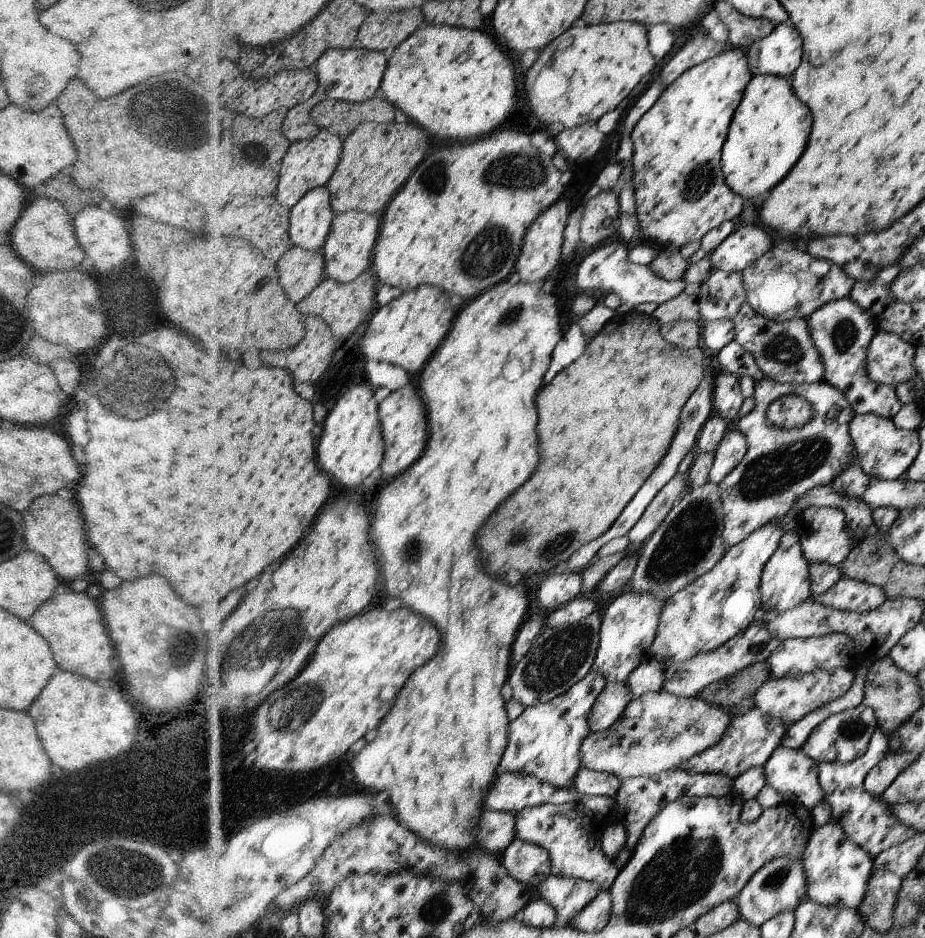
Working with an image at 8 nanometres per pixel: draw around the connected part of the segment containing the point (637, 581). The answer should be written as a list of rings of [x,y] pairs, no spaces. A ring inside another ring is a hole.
[[[708,481],[701,487],[688,490],[678,502],[674,503],[672,510],[662,519],[662,522],[659,522],[658,528],[652,534],[650,540],[640,550],[638,562],[630,582],[631,588],[638,593],[654,593],[664,600],[676,595],[678,591],[696,582],[698,578],[721,562],[726,552],[724,532],[725,513],[719,486]]]

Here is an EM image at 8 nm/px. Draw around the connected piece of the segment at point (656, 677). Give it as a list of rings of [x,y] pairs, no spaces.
[[[650,658],[638,666],[626,680],[634,698],[649,692],[661,691],[665,683],[666,672],[654,658]]]

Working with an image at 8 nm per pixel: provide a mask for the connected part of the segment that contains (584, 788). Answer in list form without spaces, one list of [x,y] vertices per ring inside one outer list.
[[[582,767],[574,776],[573,785],[579,793],[616,798],[621,786],[621,779],[610,773]]]

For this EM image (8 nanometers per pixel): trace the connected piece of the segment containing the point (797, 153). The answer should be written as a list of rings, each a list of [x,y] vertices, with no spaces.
[[[753,75],[749,83],[742,108],[738,108],[738,116],[733,116],[730,140],[725,140],[726,152],[721,152],[721,167],[722,172],[726,172],[726,184],[730,184],[738,196],[754,198],[772,191],[798,162],[808,142],[812,114],[783,77]]]

